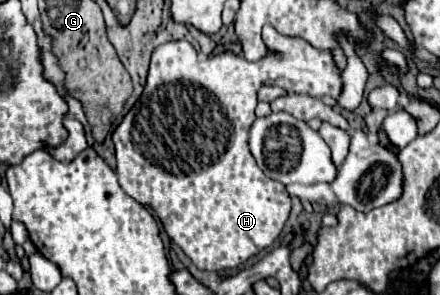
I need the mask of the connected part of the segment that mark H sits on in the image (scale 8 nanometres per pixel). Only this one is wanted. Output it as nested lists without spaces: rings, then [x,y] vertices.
[[[270,25],[264,27],[264,43],[274,55],[268,55],[256,63],[250,63],[244,57],[236,57],[234,53],[212,55],[208,59],[190,57],[186,63],[188,73],[184,75],[184,83],[180,83],[180,45],[178,49],[176,43],[164,43],[156,47],[142,97],[134,103],[134,107],[124,115],[122,123],[112,133],[120,187],[138,203],[152,207],[168,237],[202,271],[224,271],[244,265],[250,257],[272,247],[290,215],[290,195],[286,187],[266,177],[248,149],[248,131],[256,119],[256,91],[262,85],[278,85],[288,93],[300,93],[318,99],[324,95],[336,99],[340,95],[340,71],[336,69],[328,51],[314,49],[304,39],[282,37]]]

